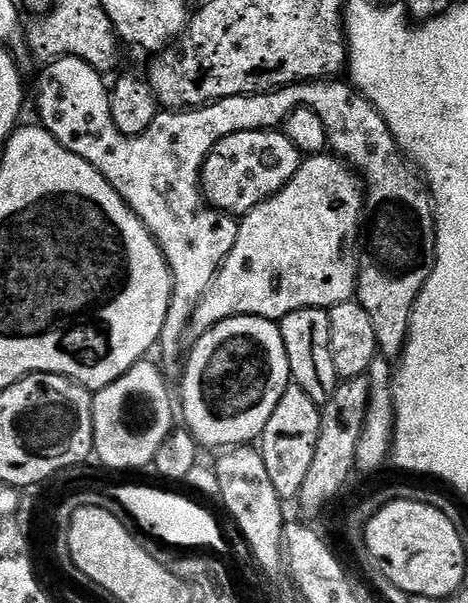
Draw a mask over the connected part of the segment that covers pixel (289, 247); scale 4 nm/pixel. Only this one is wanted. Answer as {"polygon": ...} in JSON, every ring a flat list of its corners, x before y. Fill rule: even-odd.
{"polygon":[[300,172,295,174,293,180,286,185,285,189,282,189,281,192,273,195,269,200,263,201,261,204,257,205,256,208,250,210,249,213,245,214,240,219,240,225,237,236,237,243,234,244,233,250,230,252,229,256,226,257,226,260,223,262,222,268,218,272,218,276,214,278,212,284,210,284,209,289,205,292,203,297,203,305,201,307,202,315,213,316,215,322,223,322,225,319,239,317,241,315,252,315,255,318,265,318,274,322,278,322,280,319,284,318,285,315,288,315,289,312,303,310,306,307,317,307,319,309,331,309,333,306,336,306,337,303,343,303,350,301,357,292,358,289,358,244,359,244,359,226,357,223,357,198,355,202,355,182,357,186,357,178,354,173,346,172,347,174,306,174,306,172]]}

